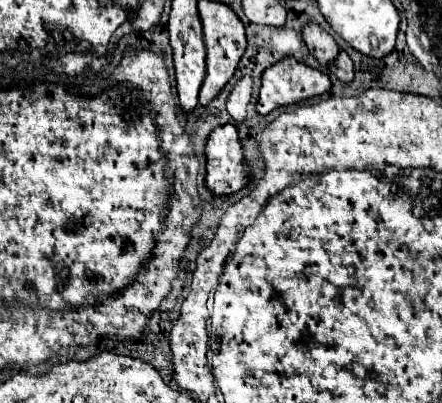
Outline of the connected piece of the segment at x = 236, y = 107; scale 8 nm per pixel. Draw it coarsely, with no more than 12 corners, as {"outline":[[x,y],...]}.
{"outline":[[243,77],[227,99],[227,111],[245,121],[253,79]]}

